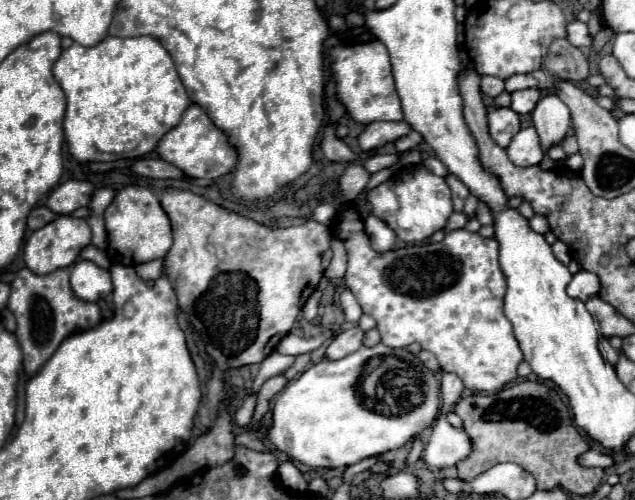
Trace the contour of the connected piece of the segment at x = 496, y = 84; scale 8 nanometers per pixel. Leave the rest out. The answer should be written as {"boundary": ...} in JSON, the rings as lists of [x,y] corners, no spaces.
{"boundary":[[[484,75],[484,77],[480,77],[480,89],[484,95],[496,97],[504,91],[504,81],[498,77],[492,77],[492,75]]]}

